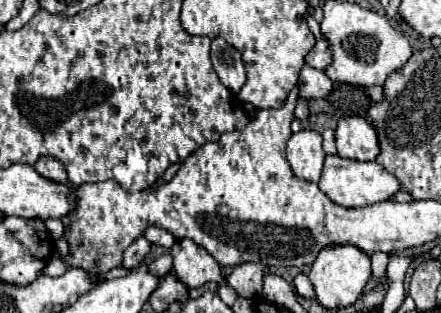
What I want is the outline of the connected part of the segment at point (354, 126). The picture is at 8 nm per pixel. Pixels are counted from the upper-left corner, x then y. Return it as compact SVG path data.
M348 116L338 122L336 148L340 158L350 160L374 160L380 152L376 130L362 116Z

